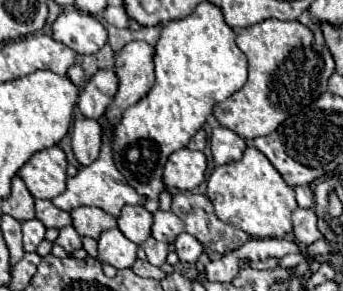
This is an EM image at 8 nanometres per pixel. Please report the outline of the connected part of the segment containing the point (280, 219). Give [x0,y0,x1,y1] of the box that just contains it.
[207,148,297,238]

